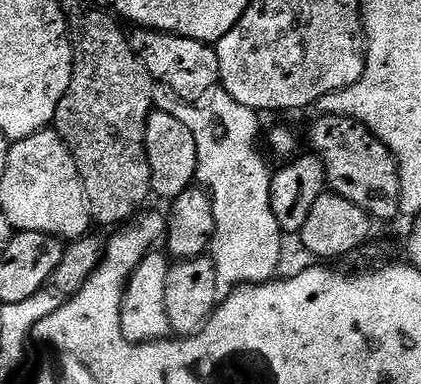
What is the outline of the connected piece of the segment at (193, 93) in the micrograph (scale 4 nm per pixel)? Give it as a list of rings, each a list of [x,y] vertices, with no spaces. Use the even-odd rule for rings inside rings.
[[[135,27],[129,38],[133,53],[141,61],[141,65],[145,65],[151,78],[156,84],[173,89],[177,97],[196,103],[219,83],[219,62],[212,44],[174,35],[168,31],[155,31],[152,27]]]

